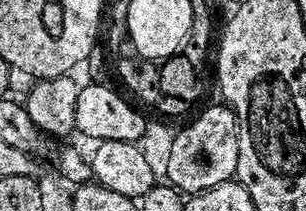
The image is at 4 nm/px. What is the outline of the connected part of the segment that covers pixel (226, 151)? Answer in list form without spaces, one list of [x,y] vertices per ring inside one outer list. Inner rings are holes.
[[[217,105],[199,109],[199,114],[170,142],[170,159],[166,162],[166,174],[170,178],[167,179],[183,195],[198,194],[221,182],[229,182],[236,175],[238,121],[231,107]]]

